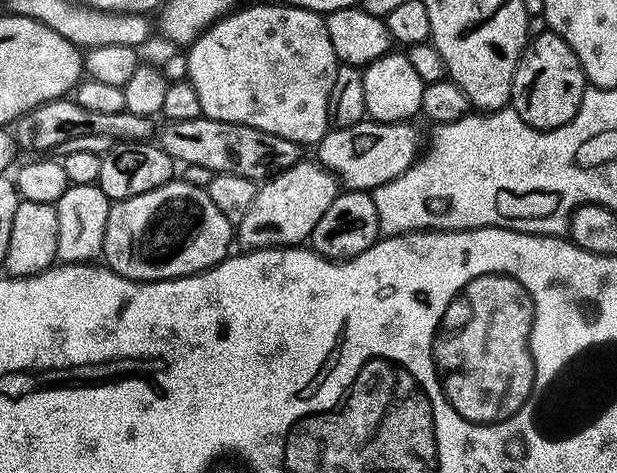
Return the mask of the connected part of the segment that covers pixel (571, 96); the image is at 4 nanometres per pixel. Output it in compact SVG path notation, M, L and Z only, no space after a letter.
M547 30L541 36L533 35L520 56L514 70L510 106L531 128L548 132L558 126L566 126L578 114L584 97L586 81L584 71L570 46L558 34Z

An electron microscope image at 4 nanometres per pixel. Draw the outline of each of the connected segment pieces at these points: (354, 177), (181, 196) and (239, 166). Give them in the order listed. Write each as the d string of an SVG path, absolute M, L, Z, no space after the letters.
M365 118L354 126L329 127L319 142L324 148L322 163L345 189L353 188L363 192L398 178L418 159L420 136L412 129L411 123L387 124Z
M173 178L154 190L146 190L146 194L109 203L102 260L110 271L125 276L127 280L173 280L193 276L222 263L230 255L228 247L231 244L234 244L234 225L218 206L214 206L207 187Z
M203 114L190 118L190 122L167 121L159 129L158 143L181 165L206 166L214 174L229 172L257 182L277 176L302 158L301 145L292 140L278 138L278 134L266 134L266 130L254 126L211 120Z

